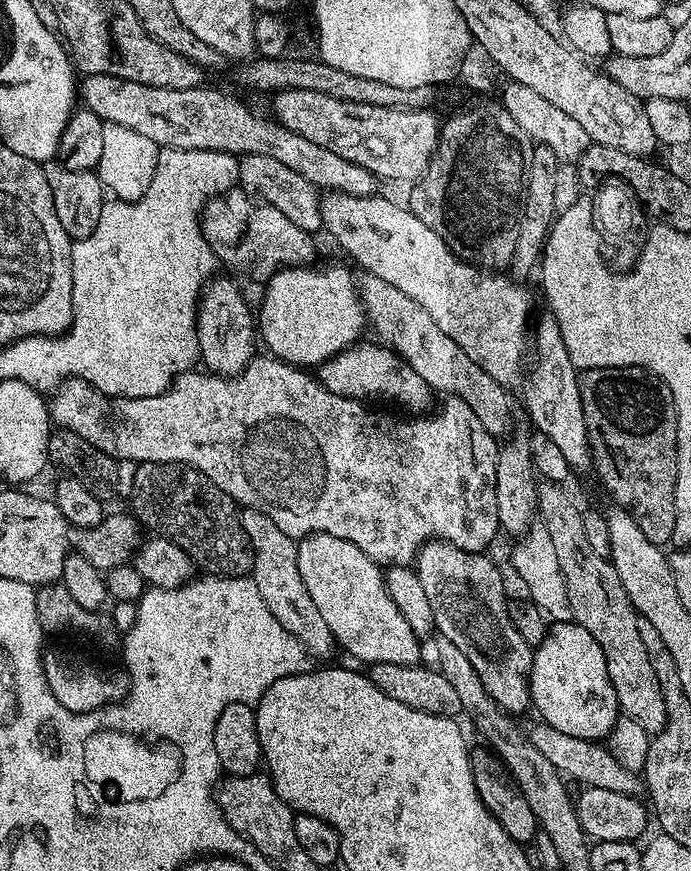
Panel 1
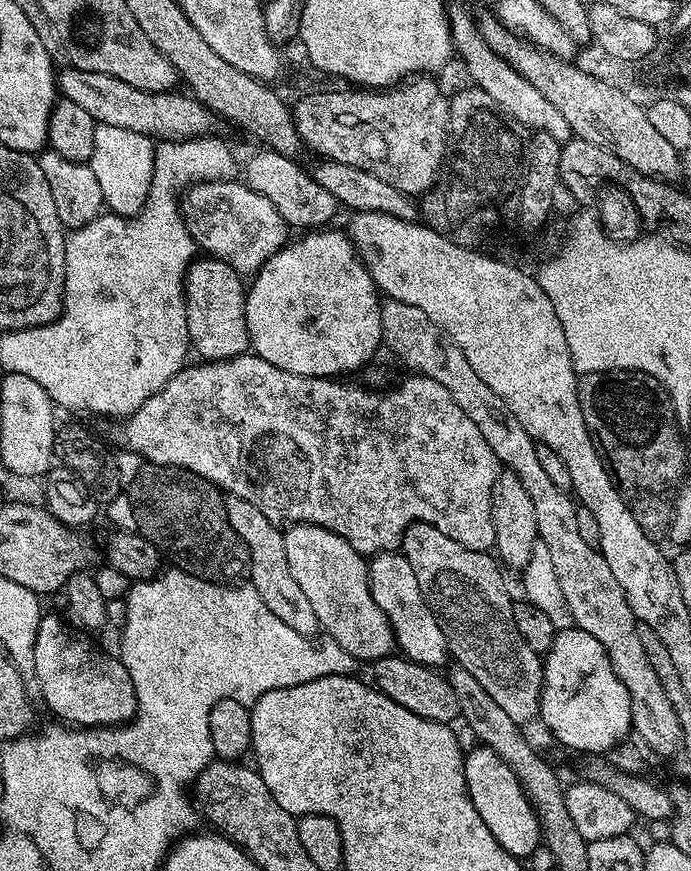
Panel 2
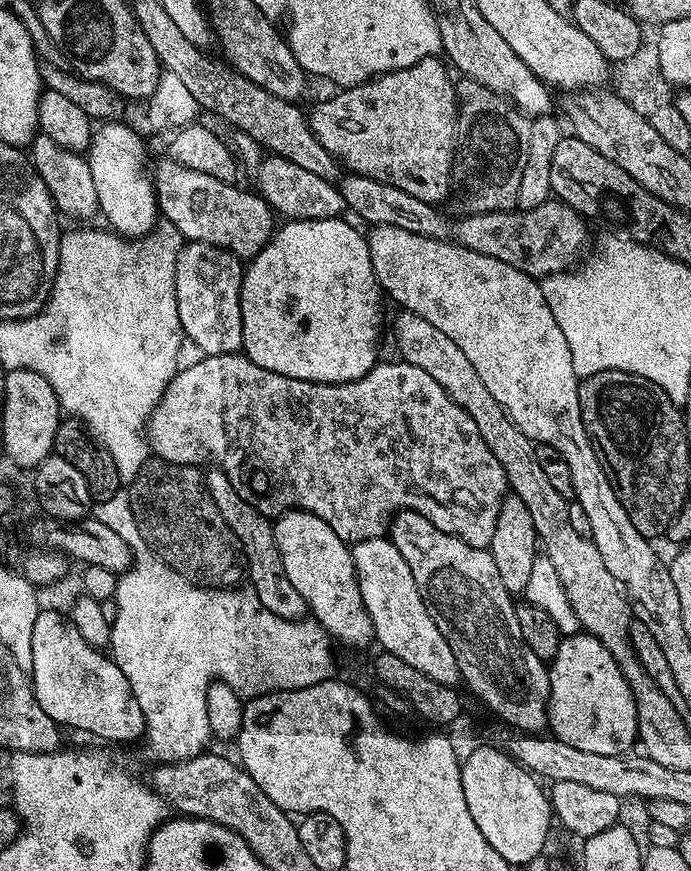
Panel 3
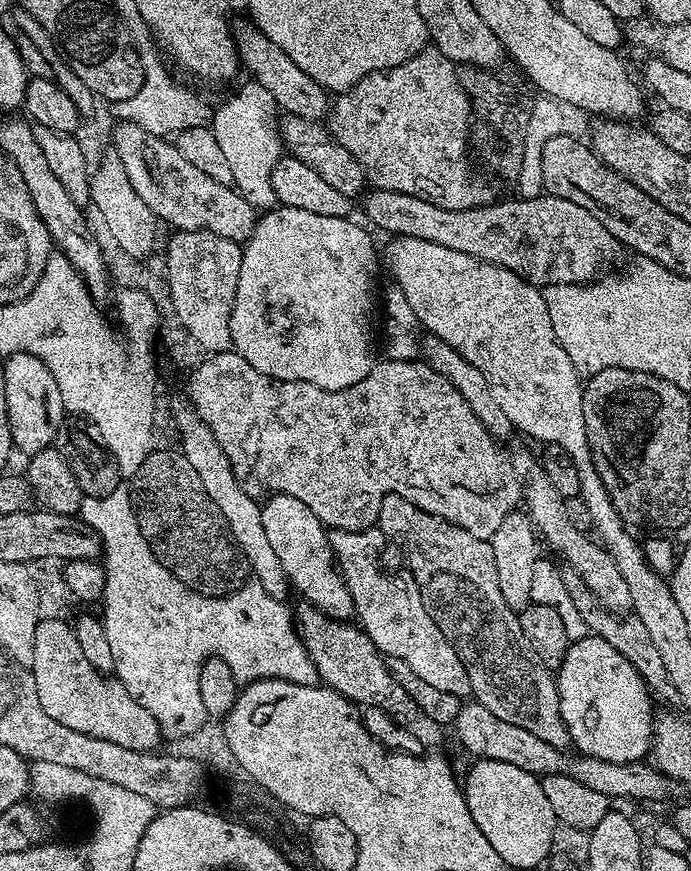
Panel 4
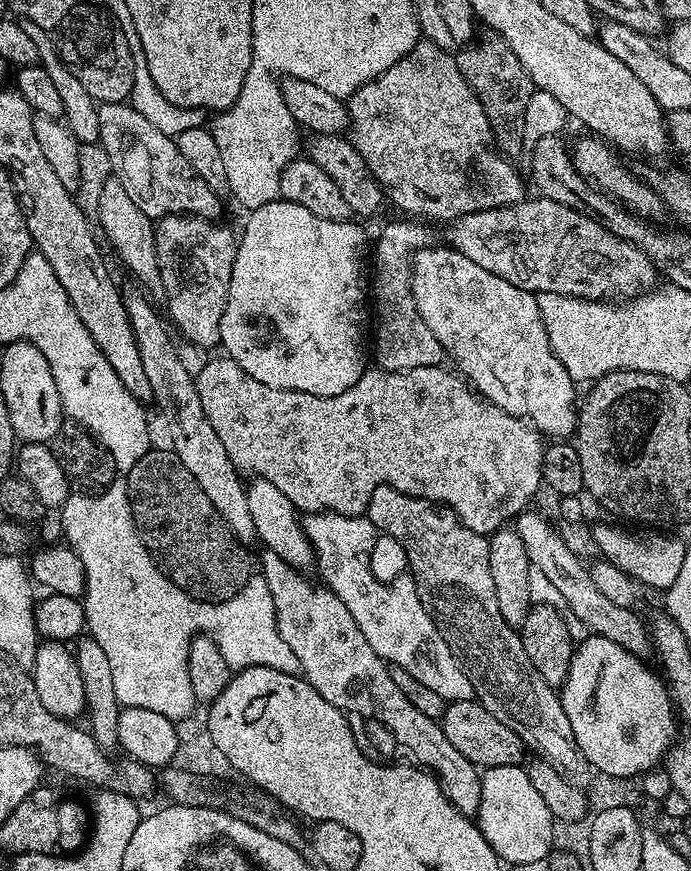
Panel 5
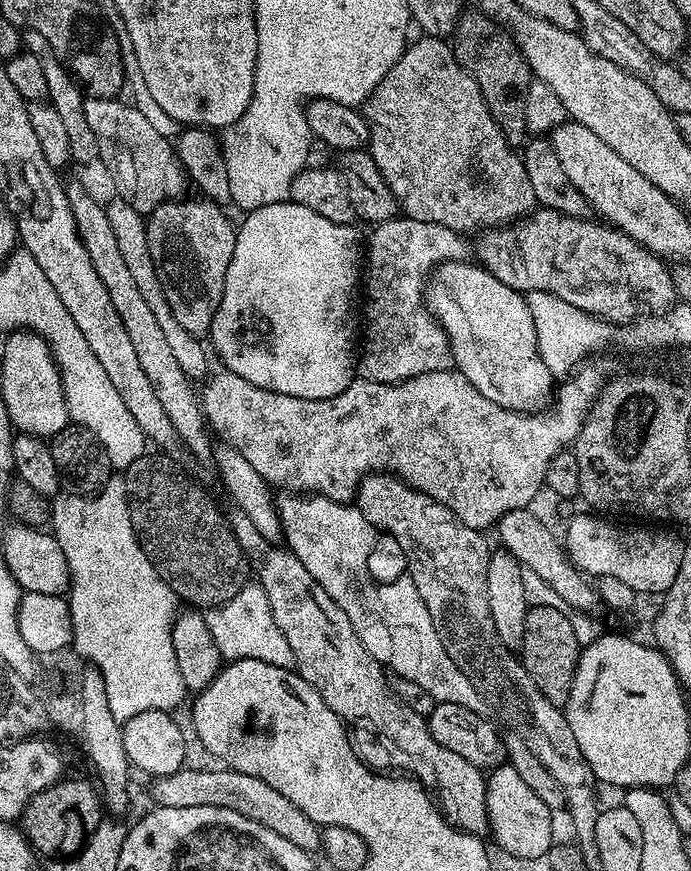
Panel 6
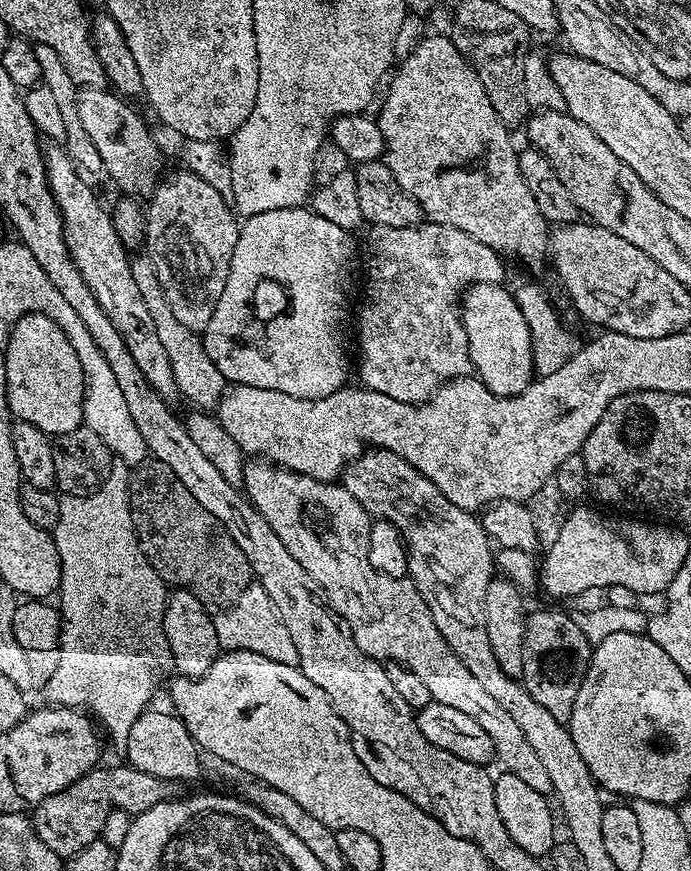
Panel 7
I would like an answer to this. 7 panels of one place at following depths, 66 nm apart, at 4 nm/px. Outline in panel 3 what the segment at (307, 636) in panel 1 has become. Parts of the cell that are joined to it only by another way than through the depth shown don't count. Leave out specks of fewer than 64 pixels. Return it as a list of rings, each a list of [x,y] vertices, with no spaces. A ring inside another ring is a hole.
[[[212,466],[209,469],[204,472],[204,481],[210,490],[210,498],[214,498],[214,506],[218,506],[218,514],[222,514],[226,526],[234,530],[244,548],[247,583],[252,591],[258,594],[266,610],[278,614],[278,618],[303,621],[309,615],[308,603],[302,598],[302,594],[298,594],[298,590],[294,590],[290,578],[286,578],[286,570],[282,570],[282,558],[274,542],[273,521],[263,516],[254,506],[250,506],[250,502],[246,502],[246,498],[242,498],[242,494],[234,490],[230,478],[226,478],[221,468]]]

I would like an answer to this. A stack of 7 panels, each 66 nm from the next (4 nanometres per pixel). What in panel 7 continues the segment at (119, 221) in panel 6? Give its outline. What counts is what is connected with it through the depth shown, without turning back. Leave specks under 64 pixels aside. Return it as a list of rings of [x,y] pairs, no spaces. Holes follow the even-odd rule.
[[[147,254],[136,255],[131,257],[134,283],[138,285],[138,291],[142,293],[142,303],[146,305],[154,327],[158,330],[158,339],[166,350],[166,358],[170,358],[170,370],[174,374],[177,393],[181,397],[185,396],[192,403],[193,409],[215,409],[226,391],[224,375],[218,370],[218,366],[214,366],[214,362],[210,362],[210,354],[206,354],[203,339],[186,326],[182,326],[182,322],[178,322],[174,315],[174,310],[170,310],[170,302],[166,302],[166,294],[162,294],[162,282],[158,282],[152,259]]]

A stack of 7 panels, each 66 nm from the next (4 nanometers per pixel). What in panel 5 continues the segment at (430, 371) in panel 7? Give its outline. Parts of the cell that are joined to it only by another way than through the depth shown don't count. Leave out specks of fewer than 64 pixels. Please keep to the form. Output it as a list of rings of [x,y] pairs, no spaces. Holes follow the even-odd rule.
[[[400,218],[404,220],[396,220],[393,224],[388,224],[380,232],[380,237],[376,240],[376,269],[371,269],[370,272],[370,308],[374,313],[374,324],[376,320],[376,337],[371,337],[370,352],[376,355],[374,361],[375,367],[383,368],[386,372],[401,372],[402,370],[414,370],[422,366],[437,366],[445,359],[446,353],[444,347],[438,342],[438,338],[434,338],[434,333],[430,331],[430,326],[426,326],[426,322],[422,322],[422,314],[418,314],[418,306],[414,302],[414,294],[412,293],[412,257],[415,253],[419,252],[421,248],[429,247],[430,240],[428,240],[428,232],[423,228],[425,225],[420,222],[415,222],[413,219]]]

